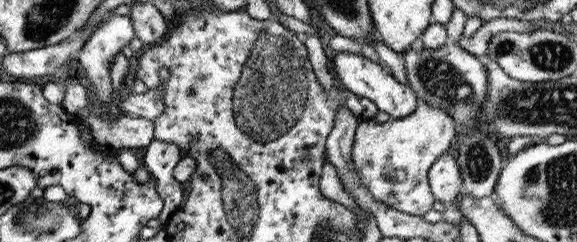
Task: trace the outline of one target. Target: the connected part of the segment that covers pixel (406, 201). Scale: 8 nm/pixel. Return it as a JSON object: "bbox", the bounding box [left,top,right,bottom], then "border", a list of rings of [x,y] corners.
{"bbox":[351,100,454,217],"border":[[[421,100],[417,101],[411,115],[403,119],[389,119],[385,123],[360,121],[351,144],[351,161],[359,183],[373,199],[389,209],[422,217],[432,209],[434,202],[428,183],[429,167],[437,157],[451,151],[454,125],[447,111],[429,107]]]}

